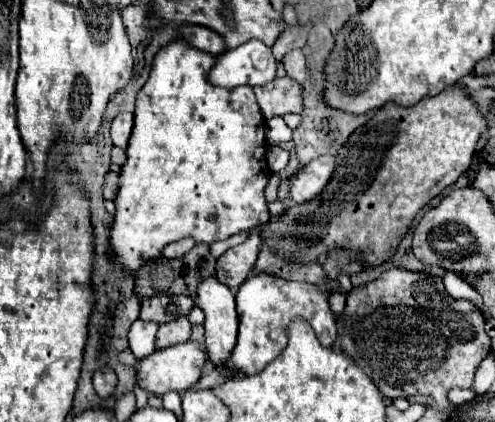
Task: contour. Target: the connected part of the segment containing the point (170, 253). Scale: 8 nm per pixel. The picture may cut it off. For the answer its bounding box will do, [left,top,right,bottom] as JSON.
[162,238,196,258]

